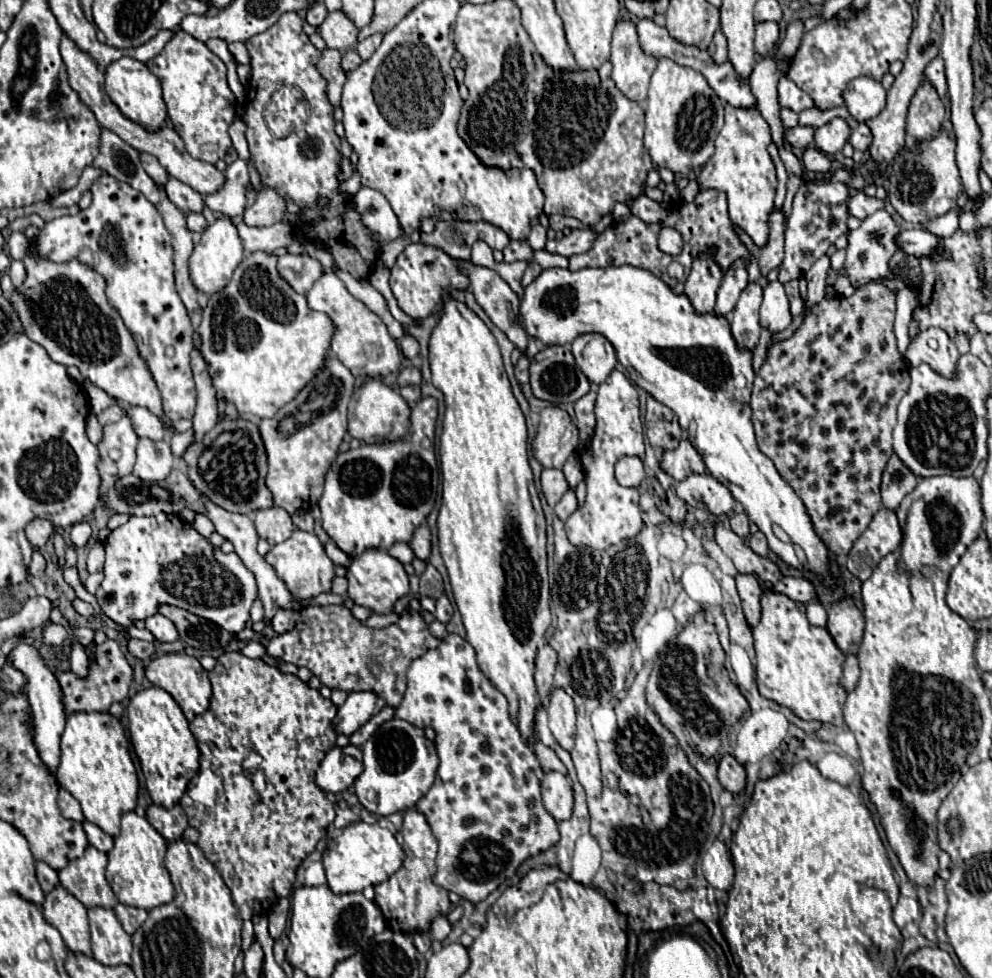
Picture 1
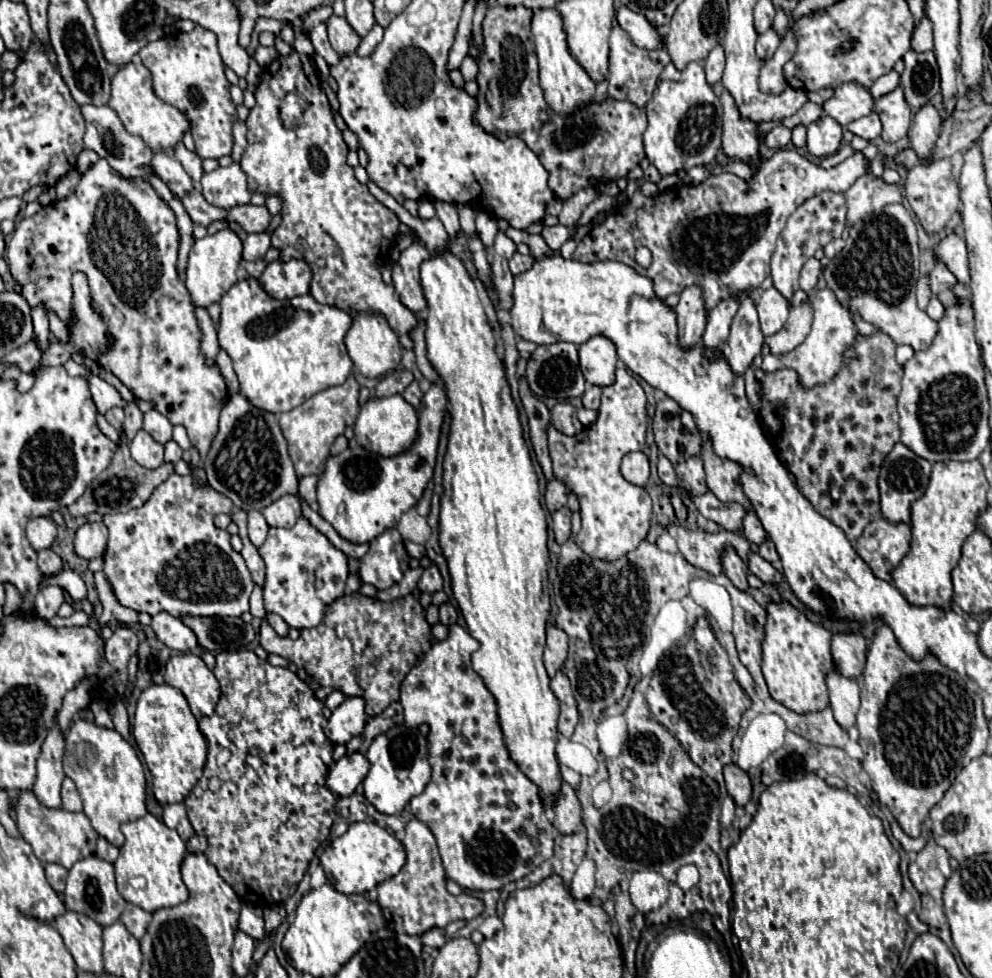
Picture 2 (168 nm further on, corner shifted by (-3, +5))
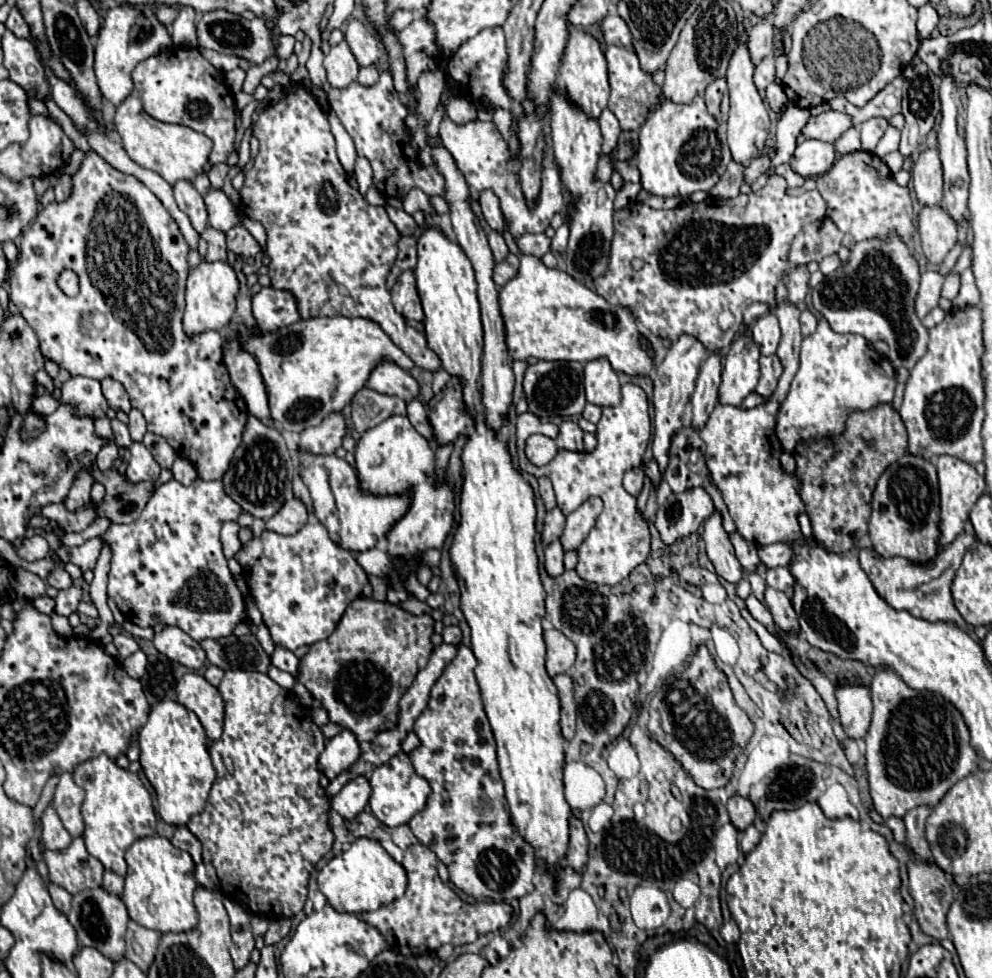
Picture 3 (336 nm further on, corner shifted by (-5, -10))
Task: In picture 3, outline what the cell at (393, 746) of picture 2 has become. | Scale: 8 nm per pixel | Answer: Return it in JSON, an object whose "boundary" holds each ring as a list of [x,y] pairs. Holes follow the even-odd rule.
{"boundary":[[[404,751],[394,755],[394,759],[390,759],[388,763],[376,767],[370,777],[370,785],[372,785],[372,795],[370,795],[372,813],[388,827],[406,825],[418,811],[424,809],[424,803],[430,795],[428,781],[422,779],[420,775],[416,775],[410,755]]]}

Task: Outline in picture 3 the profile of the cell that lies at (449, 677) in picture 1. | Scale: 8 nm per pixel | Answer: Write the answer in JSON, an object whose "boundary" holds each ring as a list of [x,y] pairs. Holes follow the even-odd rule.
{"boundary":[[[460,645],[452,663],[444,669],[438,681],[432,685],[430,699],[422,715],[414,723],[414,733],[420,739],[420,747],[410,753],[414,769],[428,783],[432,793],[428,795],[426,807],[410,819],[410,829],[416,839],[434,851],[438,859],[448,867],[450,881],[470,897],[486,897],[496,903],[520,899],[526,893],[534,891],[534,873],[538,869],[536,849],[524,841],[512,823],[510,809],[504,797],[504,783],[500,779],[498,761],[496,761],[496,743],[486,719],[480,689],[474,677],[476,657],[470,647]]]}

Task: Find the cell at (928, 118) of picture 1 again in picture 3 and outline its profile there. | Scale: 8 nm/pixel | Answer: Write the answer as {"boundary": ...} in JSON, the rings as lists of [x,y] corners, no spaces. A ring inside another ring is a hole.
{"boundary":[[[924,147],[912,167],[912,183],[920,205],[942,203],[942,163],[936,147]]]}

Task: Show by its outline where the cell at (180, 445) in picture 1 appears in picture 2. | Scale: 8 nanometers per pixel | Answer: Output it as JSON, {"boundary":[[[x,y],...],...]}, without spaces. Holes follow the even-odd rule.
{"boundary":[[[170,440],[170,442],[166,444],[164,460],[166,460],[166,462],[170,462],[170,464],[176,464],[180,458],[182,458],[182,448],[180,448],[174,440]]]}

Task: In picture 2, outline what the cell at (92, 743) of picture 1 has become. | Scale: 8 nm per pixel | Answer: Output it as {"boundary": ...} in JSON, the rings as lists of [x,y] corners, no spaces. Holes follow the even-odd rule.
{"boundary":[[[80,718],[70,726],[66,736],[64,772],[74,780],[92,828],[120,848],[124,844],[120,824],[146,814],[146,778],[134,748],[116,730],[106,730]]]}

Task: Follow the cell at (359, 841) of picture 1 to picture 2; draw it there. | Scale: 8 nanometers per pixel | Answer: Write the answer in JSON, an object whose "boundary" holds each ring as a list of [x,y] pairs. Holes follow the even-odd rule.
{"boundary":[[[354,822],[350,828],[334,838],[324,854],[320,856],[320,866],[326,872],[328,882],[342,894],[364,894],[376,888],[380,882],[396,876],[406,862],[404,846],[376,822]]]}

